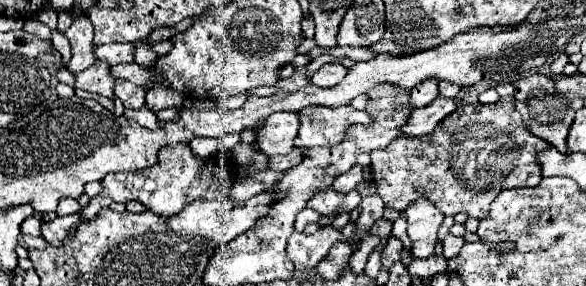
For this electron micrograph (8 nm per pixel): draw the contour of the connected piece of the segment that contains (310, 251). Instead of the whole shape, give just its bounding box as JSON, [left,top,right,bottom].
[288,226,346,269]

